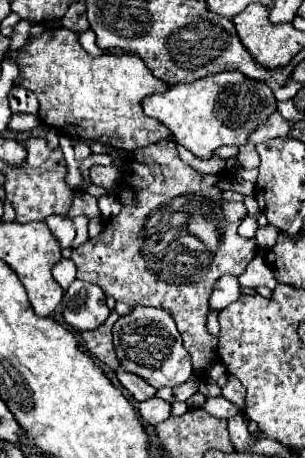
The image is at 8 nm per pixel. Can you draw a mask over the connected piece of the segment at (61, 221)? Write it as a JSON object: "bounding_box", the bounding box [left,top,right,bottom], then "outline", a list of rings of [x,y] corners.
{"bounding_box":[44,216,74,248],"outline":[[[50,216],[44,220],[50,228],[50,232],[54,234],[54,238],[60,242],[62,248],[68,248],[72,242],[74,242],[74,224],[68,216]]]}

